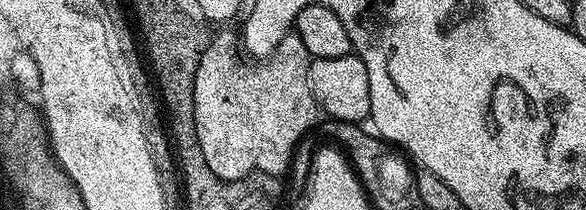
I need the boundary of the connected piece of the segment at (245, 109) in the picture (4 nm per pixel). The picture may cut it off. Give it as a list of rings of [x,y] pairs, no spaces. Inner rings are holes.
[[[295,34],[284,36],[267,58],[248,62],[252,64],[236,60],[236,48],[238,52],[237,37],[235,40],[232,36],[213,35],[198,62],[197,74],[194,75],[194,124],[202,158],[207,171],[220,172],[220,176],[240,176],[240,172],[246,173],[248,168],[280,172],[280,168],[288,168],[284,160],[292,162],[297,144],[312,132],[312,123],[318,117],[316,99],[308,81],[308,68],[313,57],[309,56],[302,38]]]

